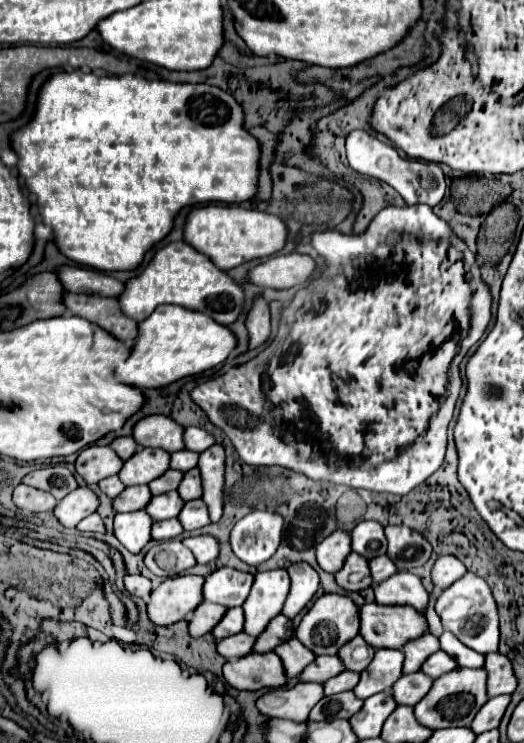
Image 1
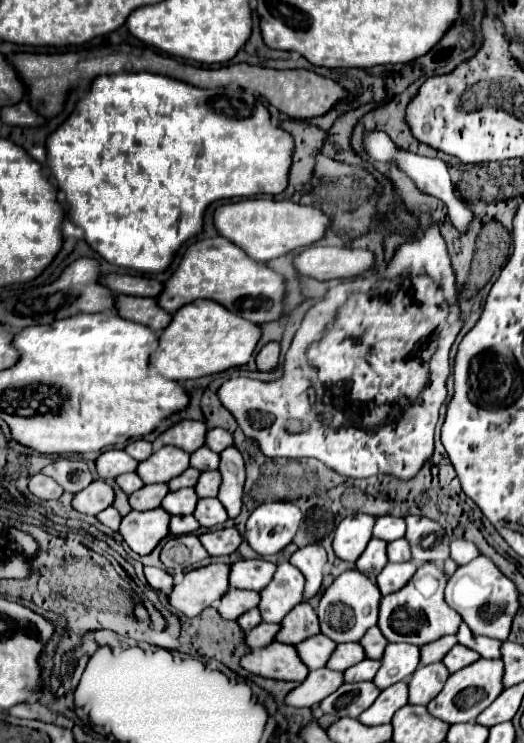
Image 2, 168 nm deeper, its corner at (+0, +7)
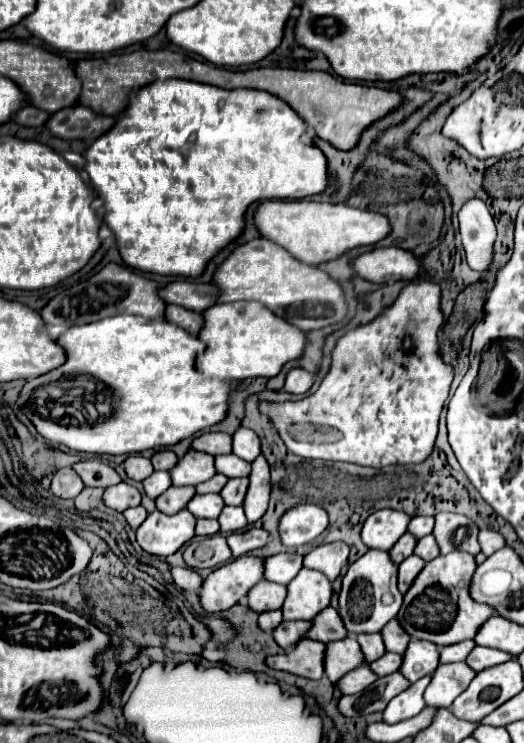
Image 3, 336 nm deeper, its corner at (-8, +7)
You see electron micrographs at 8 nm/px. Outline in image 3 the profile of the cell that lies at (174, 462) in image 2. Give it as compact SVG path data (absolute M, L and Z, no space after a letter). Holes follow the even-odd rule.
M188 449L184 457L180 457L178 463L170 469L170 479L172 485L198 485L202 481L208 481L214 473L212 455Z

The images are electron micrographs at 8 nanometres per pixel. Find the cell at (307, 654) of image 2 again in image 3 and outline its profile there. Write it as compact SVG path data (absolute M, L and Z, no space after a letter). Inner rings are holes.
M348 635L340 641L332 641L326 645L324 669L326 669L326 677L332 683L336 683L344 673L356 669L358 665L364 665L364 659L356 637Z

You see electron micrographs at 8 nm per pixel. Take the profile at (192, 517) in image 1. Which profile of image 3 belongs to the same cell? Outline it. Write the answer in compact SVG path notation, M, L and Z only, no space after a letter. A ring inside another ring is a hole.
M224 507L220 517L218 517L218 523L220 523L220 531L222 533L232 533L232 531L240 531L248 525L246 517L244 517L244 509L242 507Z

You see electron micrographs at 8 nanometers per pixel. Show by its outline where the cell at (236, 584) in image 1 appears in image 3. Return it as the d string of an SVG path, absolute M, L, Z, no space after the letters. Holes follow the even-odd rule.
M278 553L264 559L264 579L280 585L288 585L292 577L302 567L302 555L298 553Z

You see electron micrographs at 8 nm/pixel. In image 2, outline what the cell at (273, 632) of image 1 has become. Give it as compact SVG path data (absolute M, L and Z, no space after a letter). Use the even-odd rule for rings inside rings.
M300 603L284 617L276 641L298 645L300 641L318 633L320 633L320 625L318 625L316 611L310 607L310 603Z

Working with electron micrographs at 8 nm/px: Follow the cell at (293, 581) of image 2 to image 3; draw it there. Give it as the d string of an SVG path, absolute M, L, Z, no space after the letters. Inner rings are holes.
M302 567L288 583L288 595L282 605L284 621L310 621L320 609L328 607L332 583L318 571Z

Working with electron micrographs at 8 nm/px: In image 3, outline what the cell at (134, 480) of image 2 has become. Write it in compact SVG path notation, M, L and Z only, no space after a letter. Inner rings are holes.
M154 471L150 477L146 477L146 479L142 481L142 485L144 485L146 495L148 495L150 499L154 499L154 497L158 497L160 493L164 493L172 483L168 481L168 471Z

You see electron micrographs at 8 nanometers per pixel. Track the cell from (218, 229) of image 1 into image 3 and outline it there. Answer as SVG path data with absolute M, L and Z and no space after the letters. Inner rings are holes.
M264 201L254 211L254 225L260 237L274 241L282 249L288 249L298 261L318 265L322 261L336 259L344 251L360 245L370 245L384 239L390 233L388 219L372 211L360 211L344 203L320 203L320 201Z

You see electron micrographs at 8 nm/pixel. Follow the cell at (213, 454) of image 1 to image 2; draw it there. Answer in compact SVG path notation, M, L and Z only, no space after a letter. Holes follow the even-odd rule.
M228 447L220 453L220 473L222 473L222 487L218 493L220 503L226 507L228 515L234 519L242 511L242 495L244 495L244 481L246 481L246 465L244 457L236 447Z

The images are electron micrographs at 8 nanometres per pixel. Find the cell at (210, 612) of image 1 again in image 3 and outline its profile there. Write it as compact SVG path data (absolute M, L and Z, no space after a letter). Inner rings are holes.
M260 581L248 593L248 609L256 613L280 609L280 605L284 603L284 597L286 597L284 585L272 585L270 581Z

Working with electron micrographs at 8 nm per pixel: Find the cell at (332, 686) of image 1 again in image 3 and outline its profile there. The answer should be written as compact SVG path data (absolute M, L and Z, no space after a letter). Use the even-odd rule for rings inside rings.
M384 653L380 659L370 663L370 669L378 677L384 677L384 675L390 675L390 673L398 671L400 669L400 661L402 661L402 655L398 655L398 653Z

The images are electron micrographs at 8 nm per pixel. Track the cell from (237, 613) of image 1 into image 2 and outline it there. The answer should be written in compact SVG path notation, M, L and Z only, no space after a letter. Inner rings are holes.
M250 609L248 613L244 613L244 615L238 619L238 623L242 625L242 629L244 629L244 631L248 631L248 629L254 629L256 625L260 625L260 623L262 623L260 609Z

